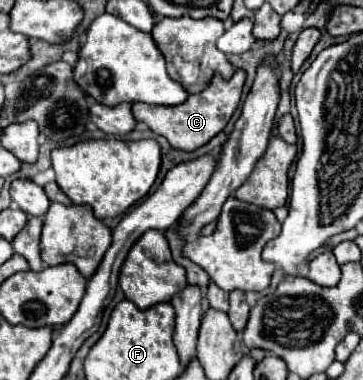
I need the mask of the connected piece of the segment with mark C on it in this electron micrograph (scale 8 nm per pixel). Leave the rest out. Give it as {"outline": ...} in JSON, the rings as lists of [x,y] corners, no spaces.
{"outline":[[[235,70],[231,80],[223,80],[221,76],[215,76],[203,92],[191,94],[185,104],[179,104],[179,106],[133,104],[133,116],[135,116],[135,120],[145,122],[155,134],[165,136],[173,148],[183,150],[183,152],[193,152],[193,150],[201,148],[203,144],[207,144],[217,132],[221,132],[225,128],[225,124],[229,122],[229,118],[233,116],[233,112],[239,106],[245,78],[247,78],[245,70]]]}

